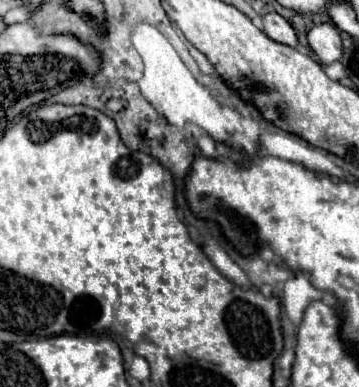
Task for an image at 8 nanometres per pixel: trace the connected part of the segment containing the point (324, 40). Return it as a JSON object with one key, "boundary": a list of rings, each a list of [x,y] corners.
{"boundary":[[[331,22],[313,24],[313,28],[307,32],[307,40],[309,40],[311,50],[321,58],[323,64],[331,64],[339,60],[343,54],[339,30]]]}

